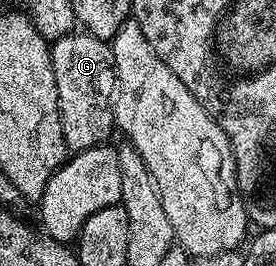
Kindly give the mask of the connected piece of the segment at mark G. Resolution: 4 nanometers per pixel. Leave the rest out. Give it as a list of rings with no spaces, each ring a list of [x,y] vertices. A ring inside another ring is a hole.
[[[75,31],[67,37],[59,37],[50,45],[50,58],[54,64],[60,127],[64,131],[67,150],[81,151],[107,144],[111,140],[110,132],[115,132],[116,129],[113,48],[101,37],[94,37],[85,31]]]

